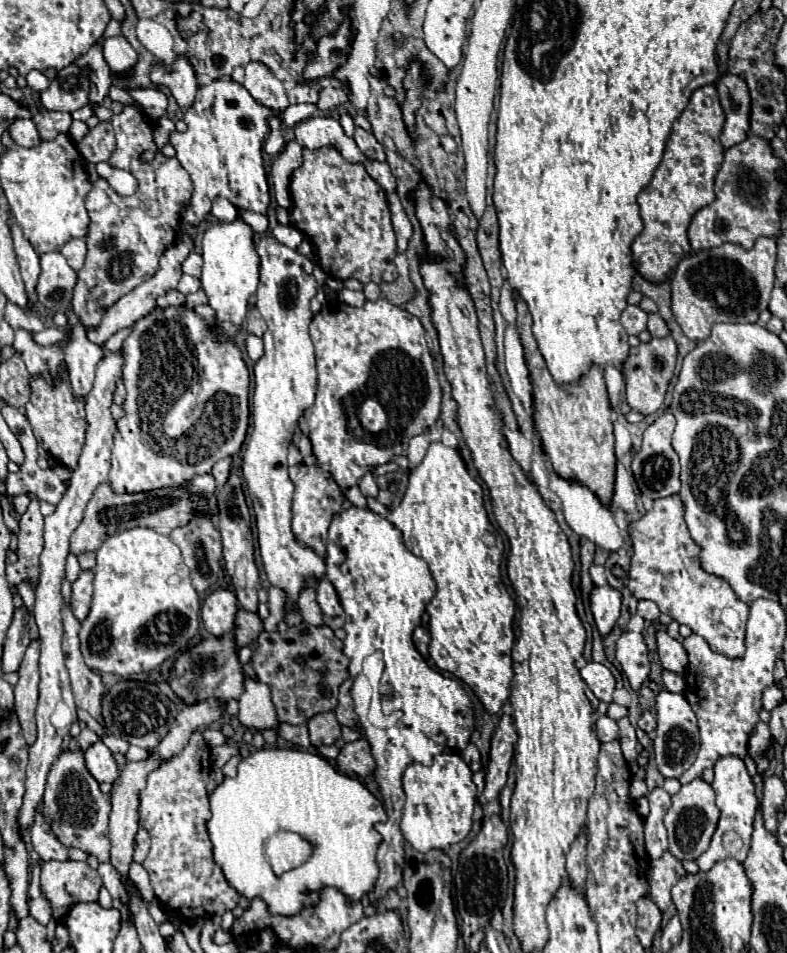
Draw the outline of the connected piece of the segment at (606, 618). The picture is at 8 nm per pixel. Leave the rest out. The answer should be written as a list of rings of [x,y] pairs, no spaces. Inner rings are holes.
[[[595,586],[591,592],[591,612],[601,636],[607,636],[615,626],[621,610],[621,594],[611,586]]]

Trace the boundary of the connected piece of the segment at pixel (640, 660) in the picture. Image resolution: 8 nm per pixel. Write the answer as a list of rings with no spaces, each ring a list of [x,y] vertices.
[[[625,632],[617,642],[617,660],[631,688],[637,692],[641,684],[649,678],[649,656],[643,636],[635,632]]]

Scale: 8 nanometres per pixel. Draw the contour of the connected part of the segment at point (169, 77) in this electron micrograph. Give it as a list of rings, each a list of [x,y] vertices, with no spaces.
[[[177,56],[171,64],[157,64],[151,70],[151,80],[159,86],[167,86],[181,108],[189,108],[193,104],[197,80],[187,58]]]

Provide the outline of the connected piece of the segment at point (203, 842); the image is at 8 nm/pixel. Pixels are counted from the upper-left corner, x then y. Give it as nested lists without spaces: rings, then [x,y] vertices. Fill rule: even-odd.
[[[193,732],[183,752],[163,760],[159,768],[149,772],[147,784],[139,794],[139,826],[151,834],[151,850],[143,868],[151,876],[157,900],[181,922],[233,910],[239,898],[213,860],[213,844],[205,826],[211,818],[205,782],[209,770],[209,746],[201,732]]]

